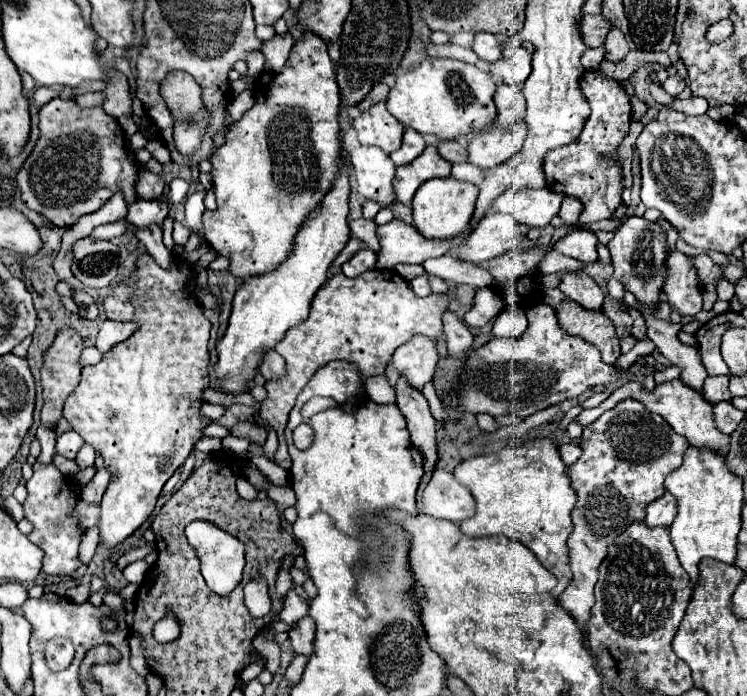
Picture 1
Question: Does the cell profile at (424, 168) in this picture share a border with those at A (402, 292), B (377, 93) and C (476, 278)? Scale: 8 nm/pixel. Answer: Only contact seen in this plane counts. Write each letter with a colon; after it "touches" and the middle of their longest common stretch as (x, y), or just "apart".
A: apart
B: apart
C: apart

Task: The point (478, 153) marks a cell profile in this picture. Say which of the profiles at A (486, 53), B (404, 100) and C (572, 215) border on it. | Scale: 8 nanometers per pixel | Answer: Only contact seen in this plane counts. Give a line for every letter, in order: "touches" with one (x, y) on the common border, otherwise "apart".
A: apart
B: touches (483, 129)
C: apart

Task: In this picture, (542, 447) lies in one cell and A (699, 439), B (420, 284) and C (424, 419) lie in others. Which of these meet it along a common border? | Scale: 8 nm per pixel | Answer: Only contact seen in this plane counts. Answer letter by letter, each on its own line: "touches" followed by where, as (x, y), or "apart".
A: apart
B: apart
C: apart

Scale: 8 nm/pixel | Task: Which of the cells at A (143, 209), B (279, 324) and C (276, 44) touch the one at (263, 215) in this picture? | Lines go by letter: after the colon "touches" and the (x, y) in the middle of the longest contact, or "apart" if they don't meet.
A: apart
B: touches (301, 225)
C: touches (284, 63)

